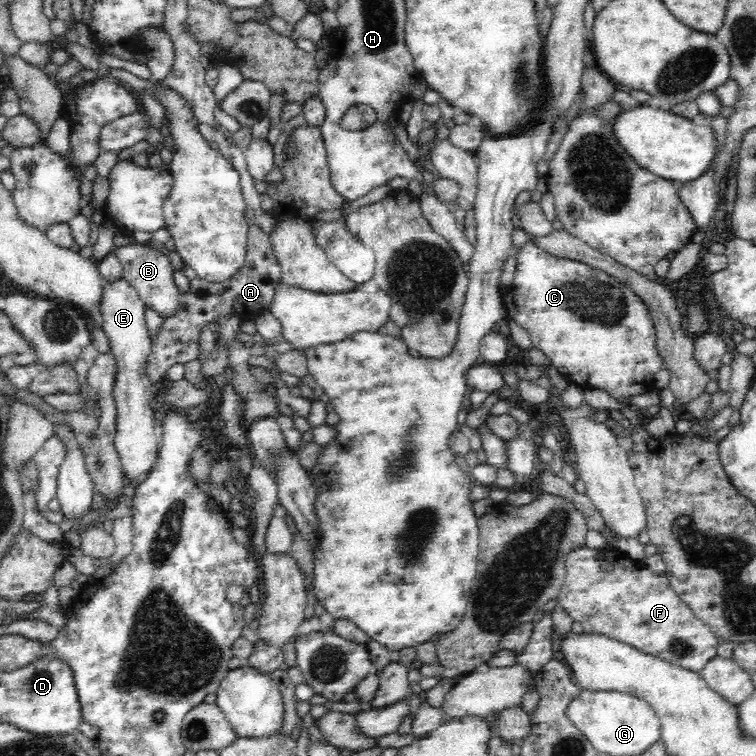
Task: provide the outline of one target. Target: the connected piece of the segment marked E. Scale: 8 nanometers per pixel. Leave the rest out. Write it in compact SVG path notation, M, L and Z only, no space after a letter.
M124 278L105 281L100 299L103 330L109 338L111 351L116 357L116 380L114 380L114 401L116 402L116 447L124 475L138 486L156 464L159 454L160 433L155 425L152 396L154 384L148 378L145 364L151 353L151 334L146 328L144 312L147 306L137 290Z

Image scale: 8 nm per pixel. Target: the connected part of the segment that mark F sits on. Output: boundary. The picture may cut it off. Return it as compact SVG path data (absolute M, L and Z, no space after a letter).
M585 544L574 547L567 554L567 573L557 594L560 607L564 608L570 619L582 624L586 634L604 635L632 646L643 654L660 657L672 665L701 673L708 662L717 657L720 640L702 620L694 616L691 608L682 602L678 593L672 589L667 576L656 576L648 568L638 568L634 561L613 547L600 550L589 548Z

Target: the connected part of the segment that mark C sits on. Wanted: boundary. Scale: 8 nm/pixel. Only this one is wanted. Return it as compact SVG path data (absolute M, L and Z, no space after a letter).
M534 242L518 250L516 262L516 276L502 296L507 317L527 330L532 346L542 350L563 377L583 388L605 390L627 406L631 406L626 402L631 396L654 389L654 376L664 368L663 358L656 348L655 326L646 303L629 286L578 259L554 256Z

